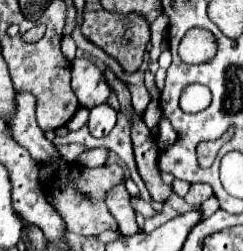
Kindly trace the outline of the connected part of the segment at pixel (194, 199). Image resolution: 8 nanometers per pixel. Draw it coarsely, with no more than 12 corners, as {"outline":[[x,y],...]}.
{"outline":[[205,183],[191,185],[185,195],[191,207],[201,207],[213,195]]}

